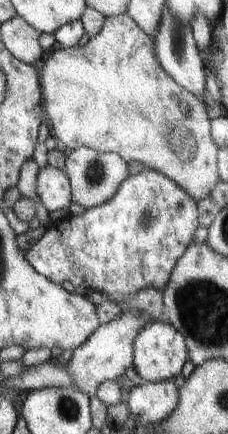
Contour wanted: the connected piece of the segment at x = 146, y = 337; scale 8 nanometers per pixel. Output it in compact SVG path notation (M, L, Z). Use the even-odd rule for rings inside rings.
M151 320L135 341L134 366L139 376L149 383L177 378L187 360L190 360L190 348L186 338L170 322Z

